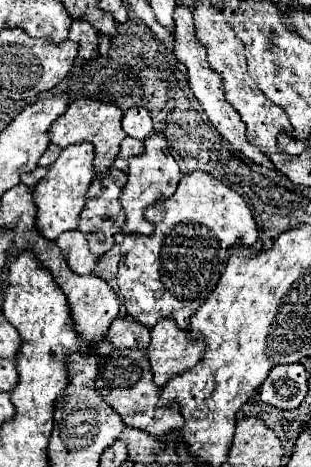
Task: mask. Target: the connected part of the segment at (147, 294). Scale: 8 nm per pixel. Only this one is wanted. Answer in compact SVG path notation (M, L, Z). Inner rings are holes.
M203 171L183 175L175 195L147 207L145 219L155 223L151 235L125 235L121 241L117 281L125 309L145 327L153 327L159 319L173 319L187 331L191 315L225 271L227 251L255 245L257 223L241 195Z

